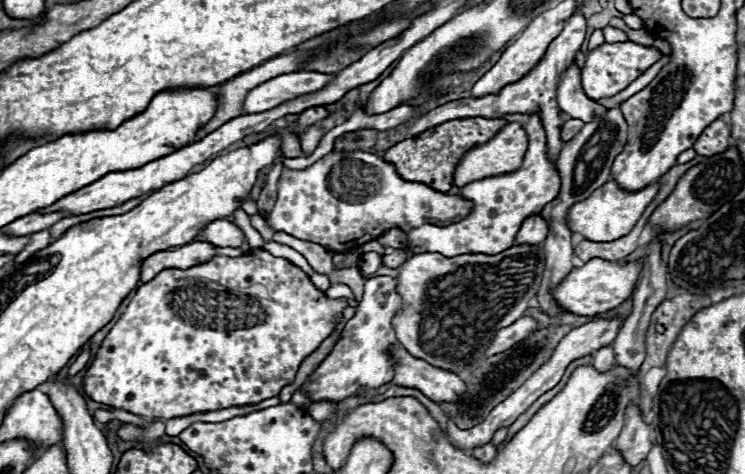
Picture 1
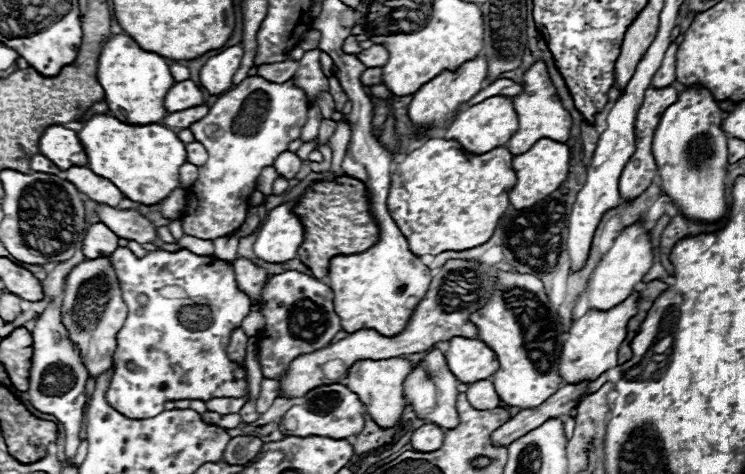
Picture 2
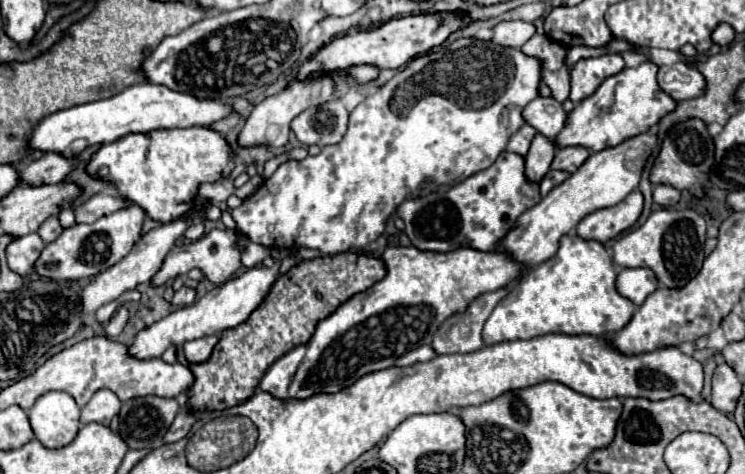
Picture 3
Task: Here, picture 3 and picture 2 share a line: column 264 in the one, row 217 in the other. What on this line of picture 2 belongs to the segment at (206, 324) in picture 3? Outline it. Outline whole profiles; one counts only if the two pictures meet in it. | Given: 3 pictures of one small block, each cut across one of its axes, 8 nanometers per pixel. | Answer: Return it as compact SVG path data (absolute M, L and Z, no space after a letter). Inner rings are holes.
M292 202L270 210L264 226L258 230L254 254L264 262L288 262L296 258L296 250L304 240L300 220L290 212Z

